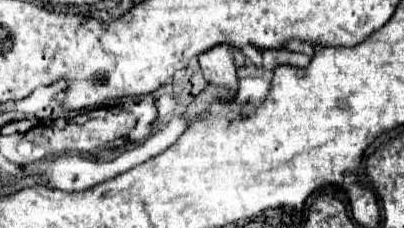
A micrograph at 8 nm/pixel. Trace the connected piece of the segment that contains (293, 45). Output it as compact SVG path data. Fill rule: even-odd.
M291 39L287 42L287 50L304 53L310 57L313 57L315 52L314 46L309 43L297 41L296 39Z

